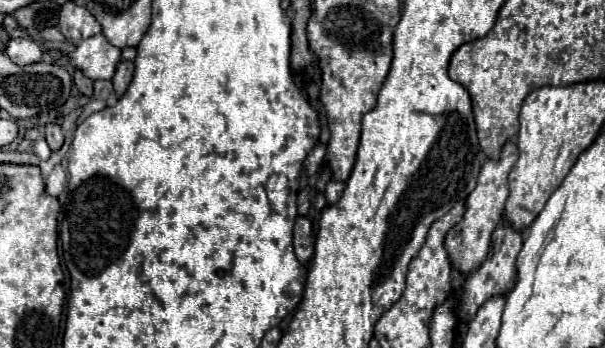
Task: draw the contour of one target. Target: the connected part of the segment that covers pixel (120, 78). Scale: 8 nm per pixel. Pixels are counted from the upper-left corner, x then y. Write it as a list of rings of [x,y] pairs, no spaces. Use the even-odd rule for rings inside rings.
[[[121,61],[119,63],[119,67],[117,67],[115,75],[113,75],[113,89],[115,89],[117,97],[121,97],[127,91],[127,87],[129,87],[129,83],[133,79],[133,69],[135,69],[133,61]]]

